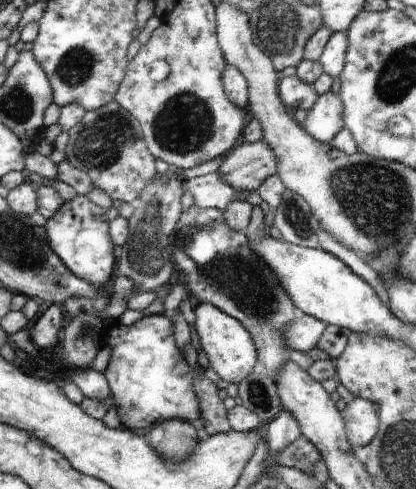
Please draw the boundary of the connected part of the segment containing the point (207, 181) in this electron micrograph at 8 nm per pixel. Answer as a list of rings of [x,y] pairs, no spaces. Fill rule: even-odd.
[[[209,173],[184,181],[185,189],[194,198],[194,203],[202,208],[218,209],[222,212],[236,199],[237,190],[224,182],[221,174]]]

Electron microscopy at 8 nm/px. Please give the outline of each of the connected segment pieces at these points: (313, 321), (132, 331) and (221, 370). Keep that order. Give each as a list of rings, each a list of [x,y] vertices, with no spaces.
[[[299,313],[292,325],[286,326],[286,332],[284,332],[286,344],[294,350],[308,352],[316,347],[326,325],[327,323],[313,316]]]
[[[166,314],[143,315],[134,324],[124,326],[119,321],[111,325],[105,325],[98,338],[102,348],[110,350],[110,362],[104,370],[104,376],[110,383],[111,395],[114,398],[115,406],[120,422],[125,428],[132,430],[144,430],[148,426],[153,426],[162,420],[184,420],[188,422],[196,421],[200,418],[200,401],[196,398],[192,388],[192,376],[190,376],[190,366],[178,352],[178,342],[174,342],[172,334],[172,322],[168,320]]]
[[[197,303],[194,308],[195,328],[210,366],[222,380],[229,383],[242,382],[253,370],[259,367],[258,348],[247,328],[239,321],[208,303]]]

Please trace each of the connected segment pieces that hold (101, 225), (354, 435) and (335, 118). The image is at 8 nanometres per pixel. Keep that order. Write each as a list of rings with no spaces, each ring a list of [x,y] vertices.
[[[86,195],[76,196],[73,200],[64,201],[58,208],[58,212],[51,216],[45,227],[48,243],[52,250],[58,255],[78,278],[84,278],[86,282],[94,286],[102,286],[112,278],[114,272],[114,244],[108,234],[108,222],[104,220],[106,209],[98,208],[92,204]]]
[[[355,397],[342,411],[350,446],[366,446],[379,432],[379,415],[369,400]]]
[[[332,91],[318,95],[314,106],[307,112],[304,130],[312,135],[312,138],[322,143],[330,143],[345,126],[344,111],[344,103],[339,95]]]

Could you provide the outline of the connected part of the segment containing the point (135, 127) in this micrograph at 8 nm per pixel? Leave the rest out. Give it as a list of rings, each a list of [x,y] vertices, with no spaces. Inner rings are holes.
[[[115,100],[98,110],[85,111],[82,120],[69,131],[65,160],[90,176],[92,184],[104,190],[111,200],[132,202],[144,184],[156,176],[154,155],[148,152],[139,120]]]

